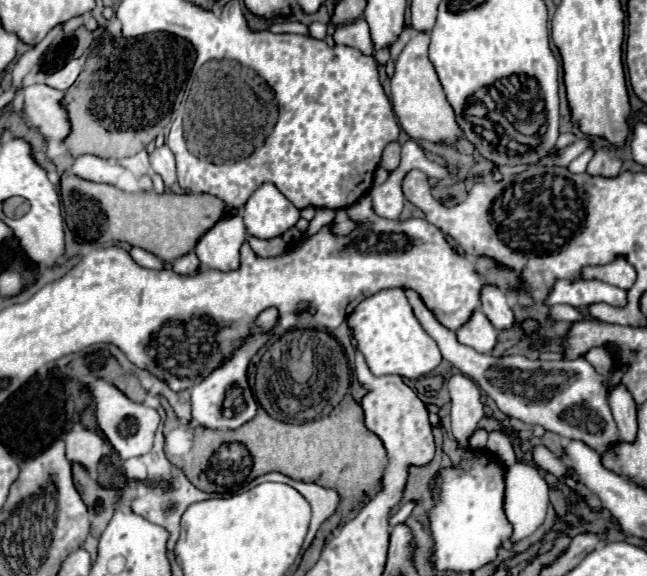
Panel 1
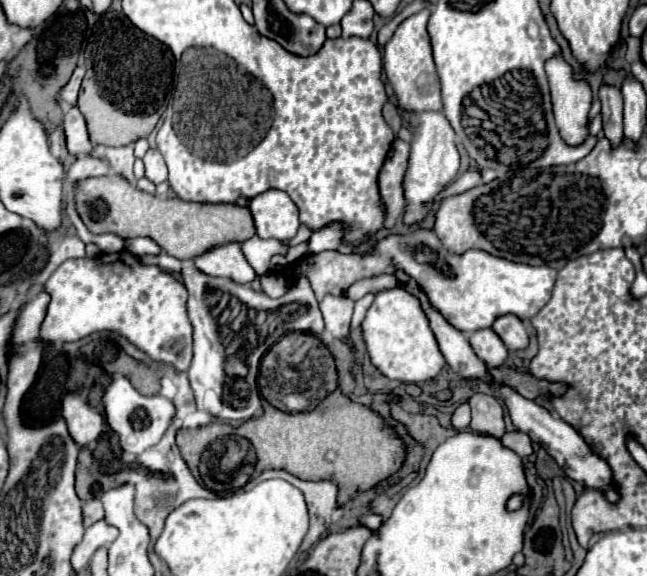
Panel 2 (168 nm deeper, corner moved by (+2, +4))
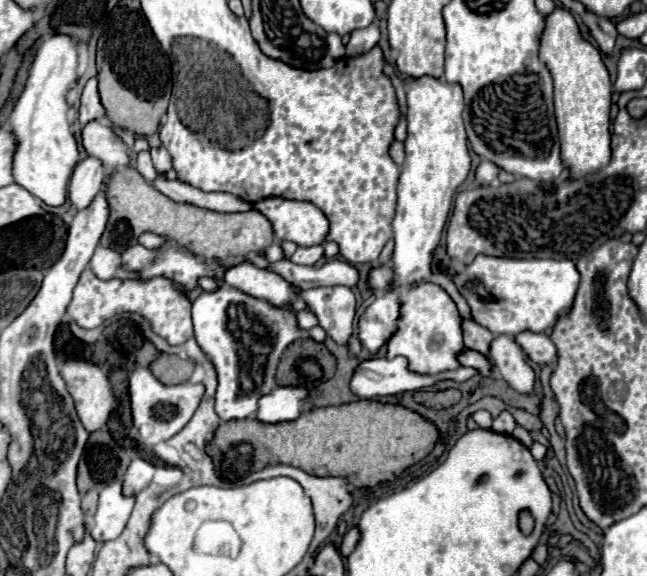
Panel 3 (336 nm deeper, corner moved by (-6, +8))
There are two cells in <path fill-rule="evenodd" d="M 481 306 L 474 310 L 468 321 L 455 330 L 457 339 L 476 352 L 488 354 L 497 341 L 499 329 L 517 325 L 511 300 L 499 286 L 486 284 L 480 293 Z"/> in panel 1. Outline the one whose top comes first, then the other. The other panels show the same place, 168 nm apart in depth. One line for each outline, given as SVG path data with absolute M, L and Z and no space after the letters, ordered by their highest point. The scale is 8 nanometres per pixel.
M484 285L480 293L480 301L479 309L482 309L484 315L492 322L493 328L511 329L517 325L511 309L511 300L499 286Z
M477 309L472 312L465 324L455 330L455 334L459 342L465 346L473 348L476 352L488 354L496 345L497 331L482 309Z

